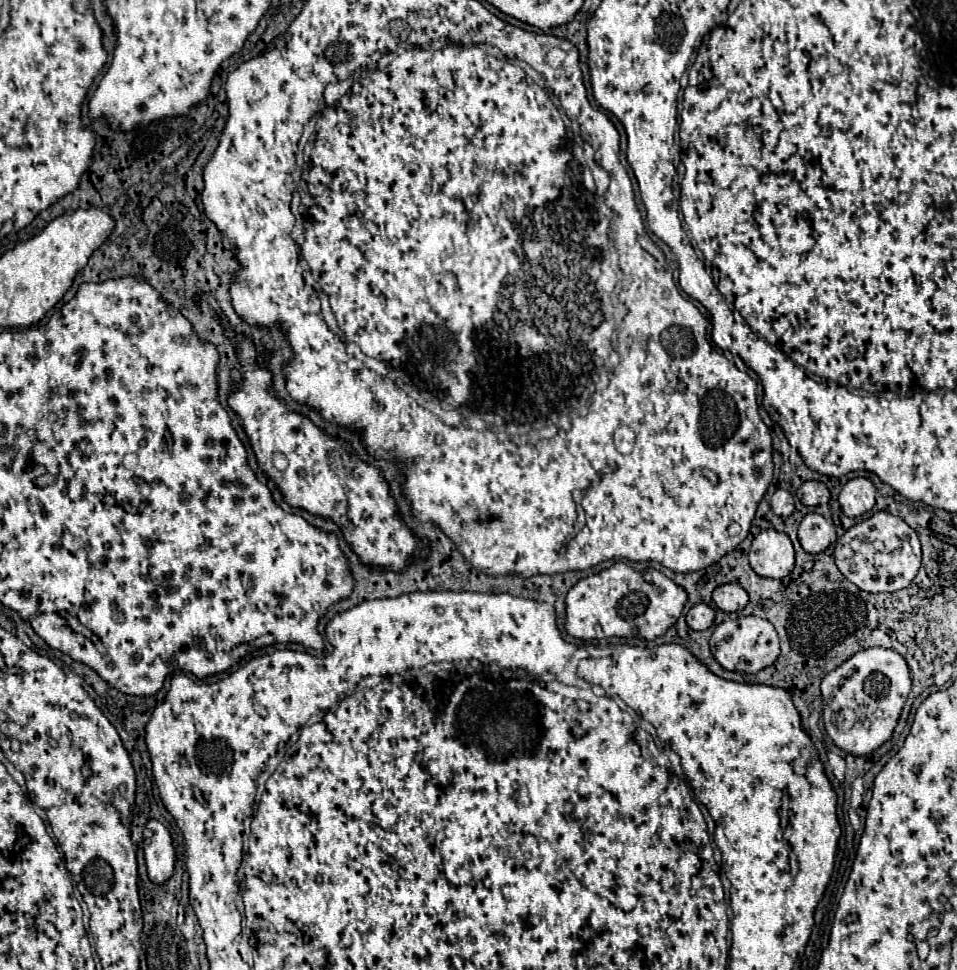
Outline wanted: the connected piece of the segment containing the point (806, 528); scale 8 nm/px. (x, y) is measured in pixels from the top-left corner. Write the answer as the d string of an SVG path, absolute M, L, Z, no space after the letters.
M807 514L799 524L799 542L805 552L819 554L831 542L835 542L835 526L833 522L825 520L821 514Z

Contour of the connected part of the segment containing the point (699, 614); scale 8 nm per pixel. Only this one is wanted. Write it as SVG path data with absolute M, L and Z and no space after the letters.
M695 604L687 612L687 624L693 630L707 630L713 626L713 622L715 622L715 610L709 604Z

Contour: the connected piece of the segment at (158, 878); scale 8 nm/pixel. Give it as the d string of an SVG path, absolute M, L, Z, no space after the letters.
M149 820L145 824L143 836L145 836L143 850L145 850L149 878L155 884L163 884L171 878L175 868L175 850L173 850L171 834L161 822Z

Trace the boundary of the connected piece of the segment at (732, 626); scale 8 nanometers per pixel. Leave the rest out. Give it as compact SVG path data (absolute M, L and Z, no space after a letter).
M741 616L719 624L709 640L709 646L725 670L735 670L739 662L747 662L747 674L757 674L759 670L771 666L779 656L777 632L769 620L759 616Z

